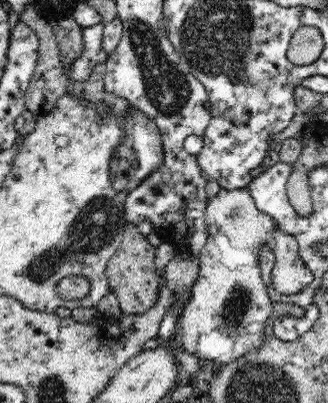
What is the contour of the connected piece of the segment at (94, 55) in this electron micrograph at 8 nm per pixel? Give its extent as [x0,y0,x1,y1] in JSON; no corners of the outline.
[70,24,108,82]

